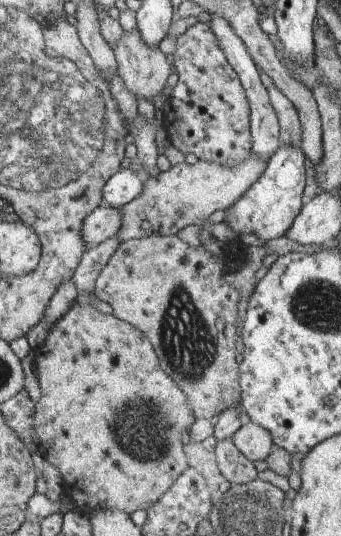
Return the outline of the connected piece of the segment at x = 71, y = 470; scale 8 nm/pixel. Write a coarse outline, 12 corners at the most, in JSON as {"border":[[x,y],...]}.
{"border":[[77,301],[34,348],[65,494],[147,512],[188,468],[186,394]]}

